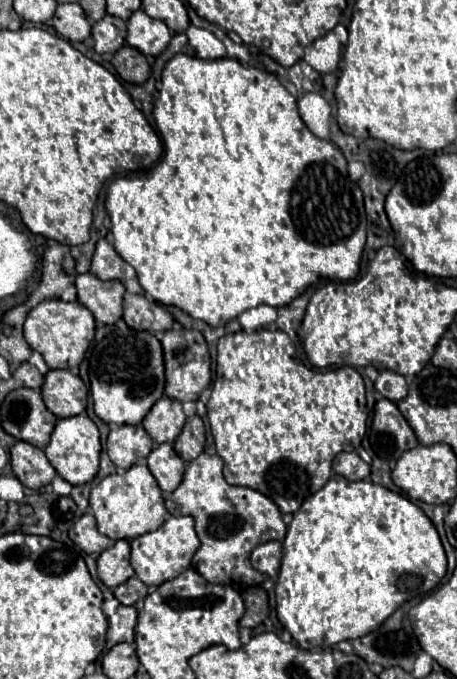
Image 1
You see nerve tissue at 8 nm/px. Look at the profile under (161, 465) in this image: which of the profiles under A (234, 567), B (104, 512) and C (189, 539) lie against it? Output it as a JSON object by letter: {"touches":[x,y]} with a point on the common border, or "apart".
{"A":{"touches":[181,481]},"B":{"touches":[154,477]},"C":"apart"}

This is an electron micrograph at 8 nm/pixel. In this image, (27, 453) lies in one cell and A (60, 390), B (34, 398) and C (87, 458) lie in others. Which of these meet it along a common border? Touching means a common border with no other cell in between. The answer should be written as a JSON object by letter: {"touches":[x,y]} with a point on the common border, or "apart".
{"A":"apart","B":{"touches":[31,443]},"C":{"touches":[50,462]}}

